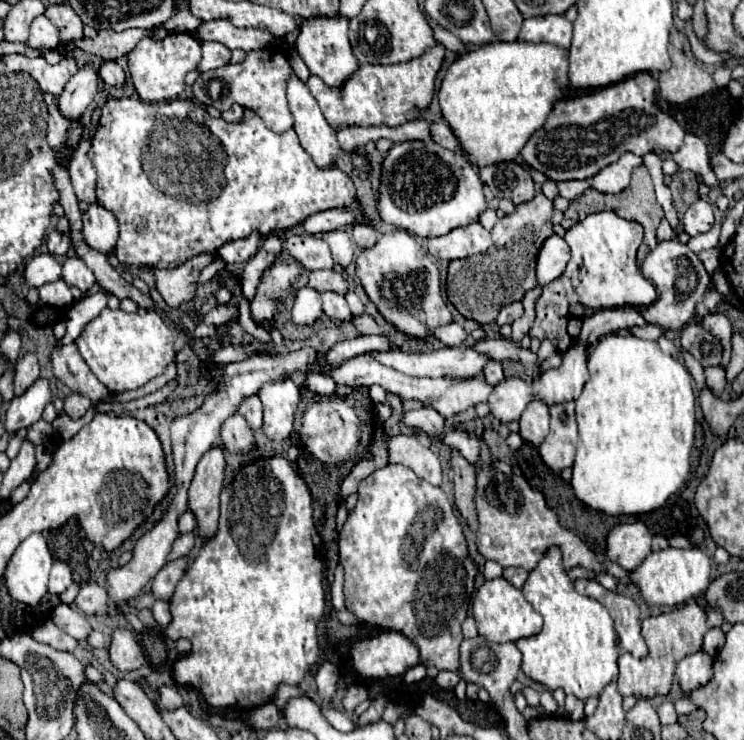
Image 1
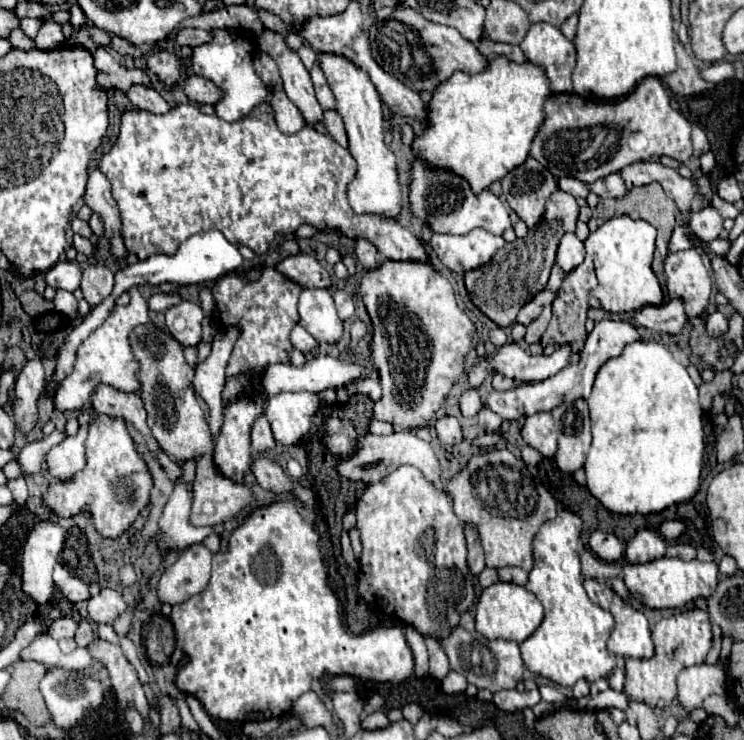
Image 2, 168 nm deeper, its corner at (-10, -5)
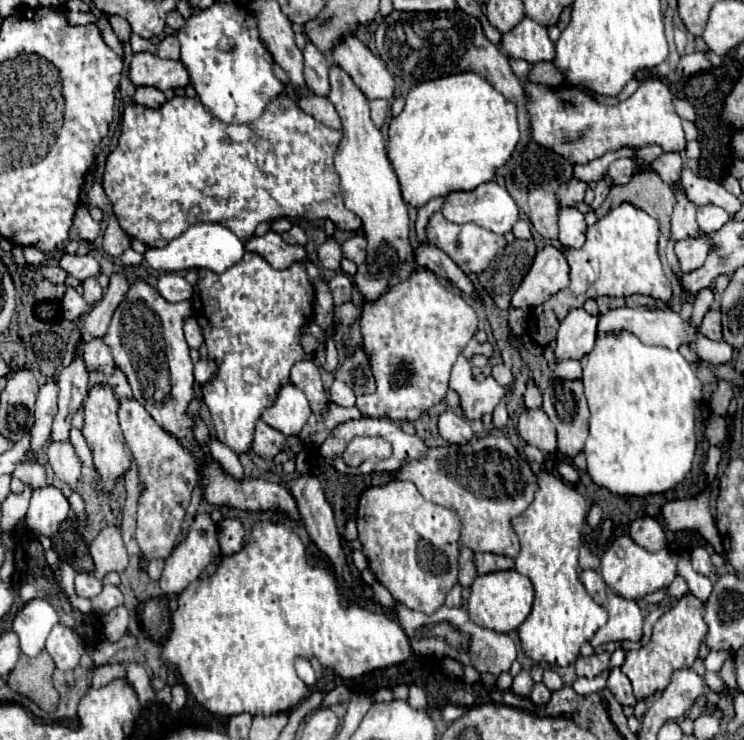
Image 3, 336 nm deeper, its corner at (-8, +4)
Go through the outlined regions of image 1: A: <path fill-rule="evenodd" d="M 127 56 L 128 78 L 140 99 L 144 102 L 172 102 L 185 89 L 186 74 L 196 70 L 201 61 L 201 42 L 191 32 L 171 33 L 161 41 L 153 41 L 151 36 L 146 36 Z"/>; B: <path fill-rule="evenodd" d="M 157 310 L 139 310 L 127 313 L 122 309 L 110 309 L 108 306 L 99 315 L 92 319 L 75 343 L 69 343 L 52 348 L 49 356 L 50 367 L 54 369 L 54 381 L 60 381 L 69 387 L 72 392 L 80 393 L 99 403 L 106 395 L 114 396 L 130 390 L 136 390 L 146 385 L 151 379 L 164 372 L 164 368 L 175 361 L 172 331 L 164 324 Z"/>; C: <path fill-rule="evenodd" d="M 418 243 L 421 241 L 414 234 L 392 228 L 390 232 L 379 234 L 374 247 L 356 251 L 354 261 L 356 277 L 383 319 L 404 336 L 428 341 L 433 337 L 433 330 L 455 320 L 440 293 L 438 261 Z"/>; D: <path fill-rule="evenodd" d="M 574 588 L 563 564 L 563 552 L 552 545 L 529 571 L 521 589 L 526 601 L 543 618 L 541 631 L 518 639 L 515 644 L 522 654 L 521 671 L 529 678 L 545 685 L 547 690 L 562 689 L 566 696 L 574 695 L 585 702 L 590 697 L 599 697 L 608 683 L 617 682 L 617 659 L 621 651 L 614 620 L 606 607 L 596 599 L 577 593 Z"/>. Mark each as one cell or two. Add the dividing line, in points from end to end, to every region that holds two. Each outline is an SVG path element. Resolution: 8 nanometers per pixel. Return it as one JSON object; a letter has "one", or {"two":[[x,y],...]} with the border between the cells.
{"A":"one","B":{"two":[[75,343],[77,351],[90,370],[116,393]]},"C":"one","D":"one"}

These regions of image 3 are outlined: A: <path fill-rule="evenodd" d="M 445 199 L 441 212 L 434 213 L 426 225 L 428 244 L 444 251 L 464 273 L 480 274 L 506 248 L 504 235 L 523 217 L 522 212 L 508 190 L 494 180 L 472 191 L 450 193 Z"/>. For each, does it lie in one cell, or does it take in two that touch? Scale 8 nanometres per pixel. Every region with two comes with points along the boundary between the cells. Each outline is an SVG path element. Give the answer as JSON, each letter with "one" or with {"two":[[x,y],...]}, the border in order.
{"A":{"two":[[441,212],[445,218],[452,222],[474,222],[503,236]]}}

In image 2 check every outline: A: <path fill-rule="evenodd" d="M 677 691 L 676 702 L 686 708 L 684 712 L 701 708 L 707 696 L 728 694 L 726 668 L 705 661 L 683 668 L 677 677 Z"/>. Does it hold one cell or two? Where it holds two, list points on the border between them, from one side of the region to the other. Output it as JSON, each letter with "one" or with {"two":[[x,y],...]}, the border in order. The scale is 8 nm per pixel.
{"A":"one"}

